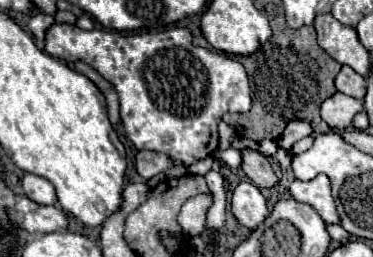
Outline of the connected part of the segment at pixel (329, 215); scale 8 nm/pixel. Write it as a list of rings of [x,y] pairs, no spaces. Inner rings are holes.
[[[320,174],[310,182],[294,180],[290,194],[294,200],[316,208],[326,224],[338,224],[338,210],[330,192],[330,178],[326,178],[326,174]]]

